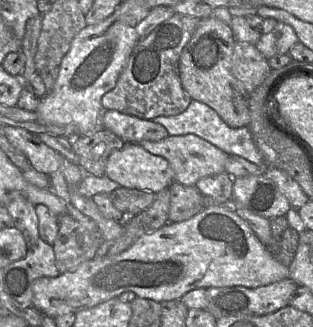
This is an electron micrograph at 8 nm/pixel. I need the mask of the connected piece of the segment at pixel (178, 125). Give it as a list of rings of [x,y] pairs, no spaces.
[[[192,100],[187,109],[181,114],[168,117],[155,117],[153,121],[162,125],[167,130],[169,136],[193,134],[214,145],[228,155],[239,156],[256,165],[263,164],[263,158],[254,144],[251,132],[247,126],[239,128],[228,126],[212,108],[199,101]]]

